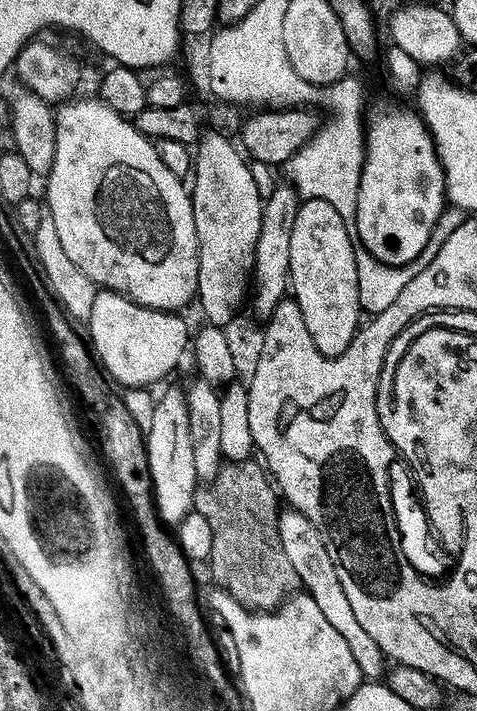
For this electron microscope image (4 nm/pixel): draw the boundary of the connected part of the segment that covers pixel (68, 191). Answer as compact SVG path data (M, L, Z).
M73 98L61 103L55 109L56 114L56 153L52 168L46 174L48 180L48 200L46 199L46 212L52 216L55 229L58 230L58 242L62 242L62 250L66 250L66 258L86 274L92 283L101 289L110 292L120 292L130 297L136 304L147 308L156 308L160 312L179 313L188 303L197 299L196 287L198 286L198 238L194 230L194 210L192 198L185 181L174 175L166 166L162 166L162 158L158 158L156 145L147 136L136 128L135 123L129 117L118 114L106 106L98 98L92 100L80 100Z

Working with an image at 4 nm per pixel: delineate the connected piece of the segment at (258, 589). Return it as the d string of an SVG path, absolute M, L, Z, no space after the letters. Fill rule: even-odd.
M249 458L247 460L240 460L236 463L225 463L212 480L207 481L203 486L197 487L194 510L198 514L202 514L203 518L206 518L206 521L210 522L210 529L213 535L213 548L210 557L210 565L212 564L212 566L210 570L213 578L217 582L216 586L231 594L240 605L247 608L249 611L272 611L274 608L279 607L280 604L284 602L285 598L290 593L293 593L301 583L294 571L294 566L290 566L290 562L286 558L286 550L282 550L280 531L278 530L280 517L278 515L278 507L276 508L276 500L278 501L277 489L274 487L273 481L270 479L269 473L265 471L259 463L256 465L254 461L255 459Z

